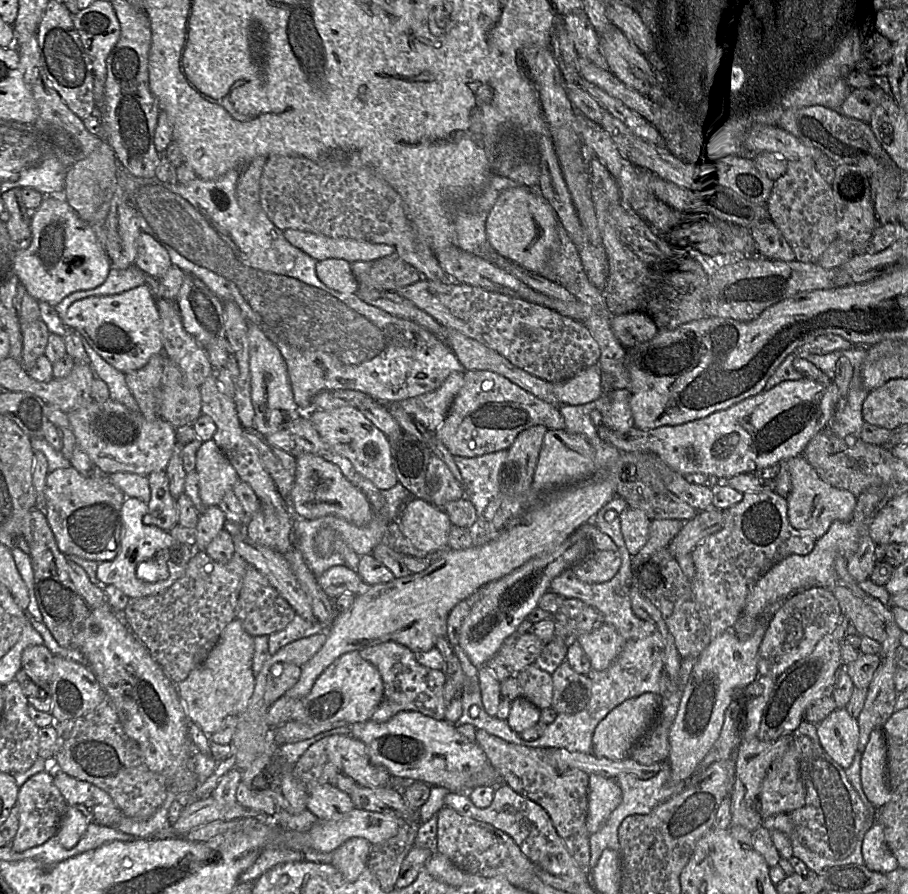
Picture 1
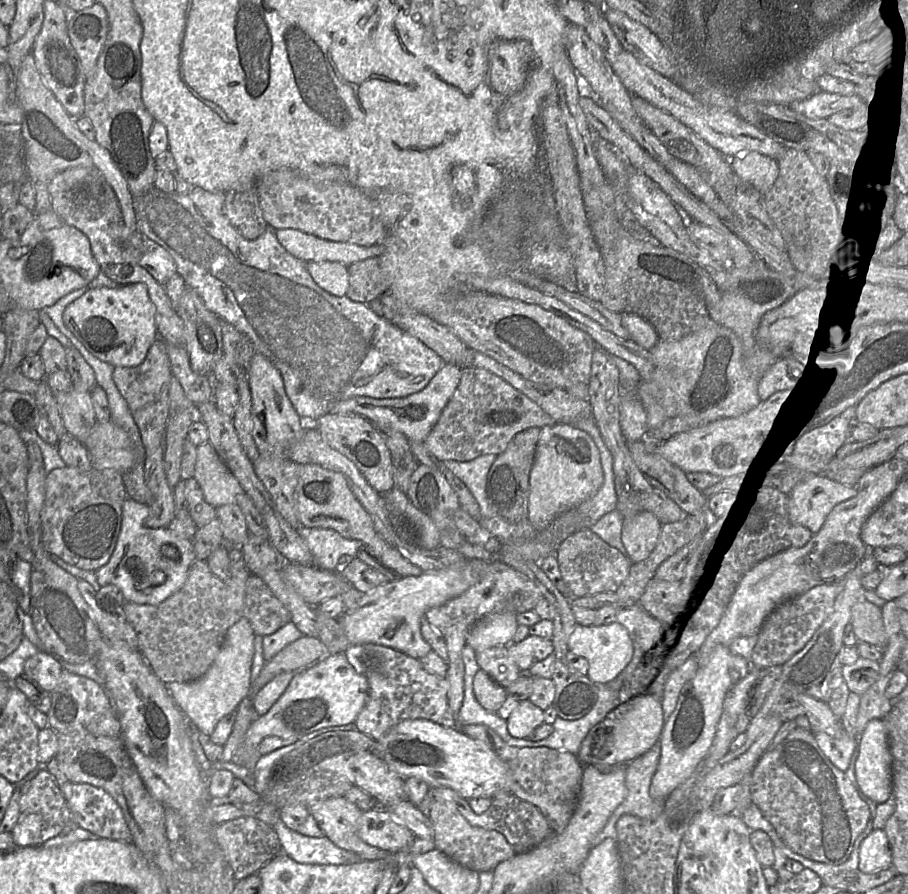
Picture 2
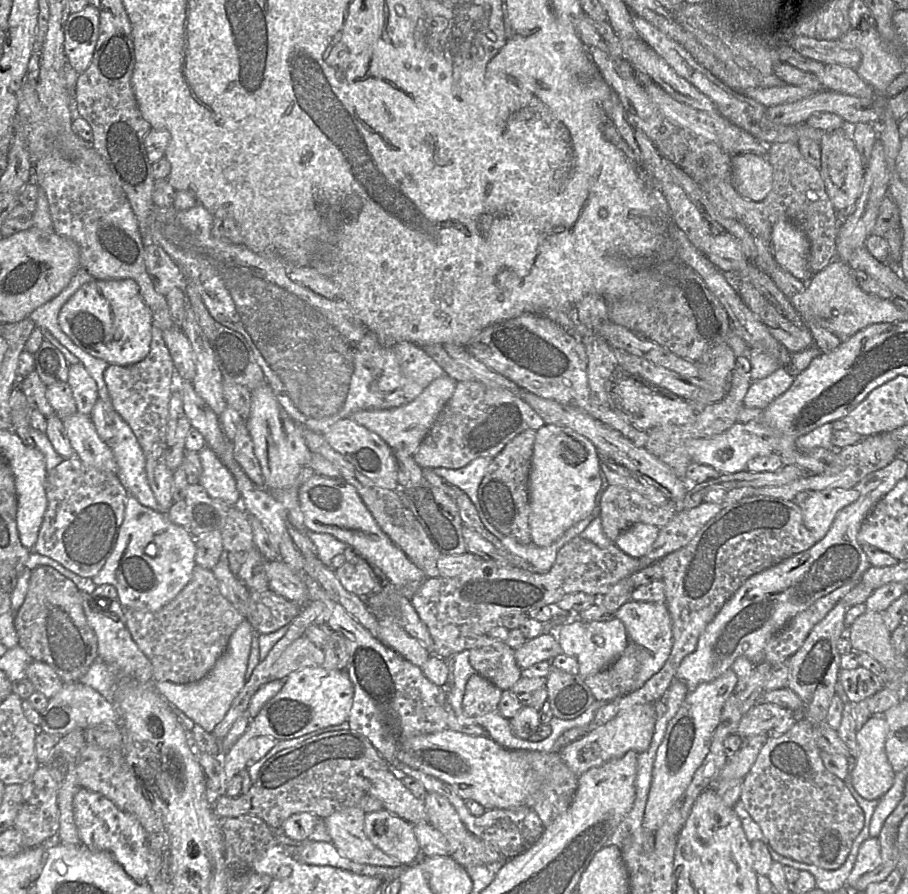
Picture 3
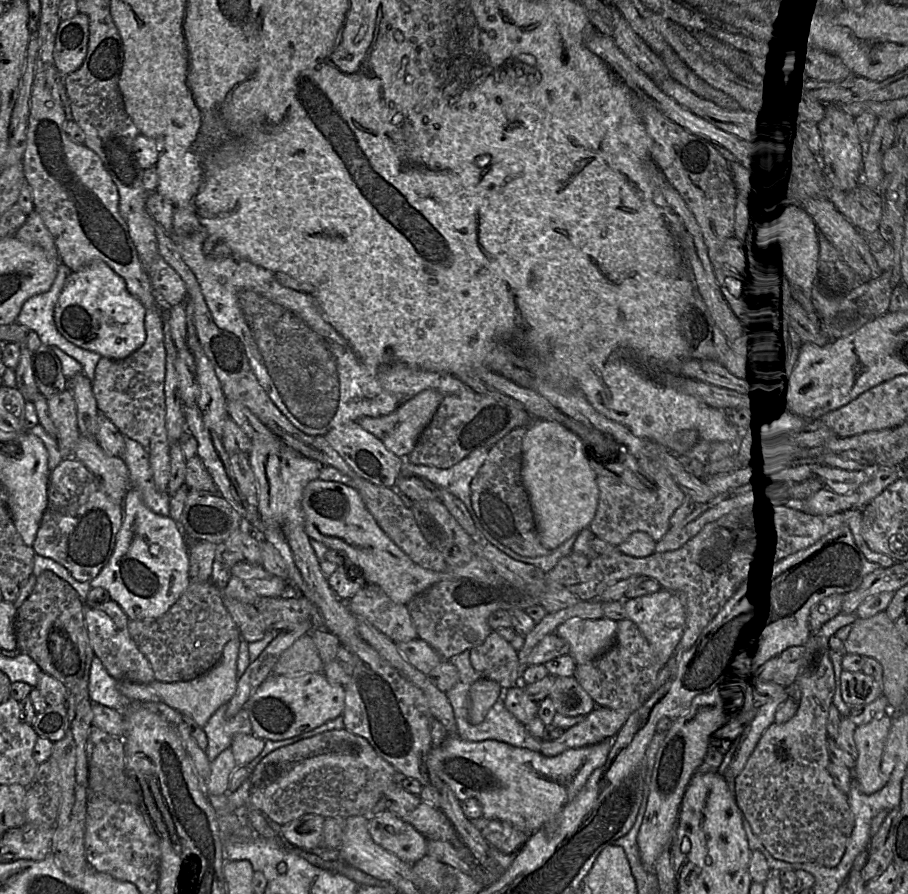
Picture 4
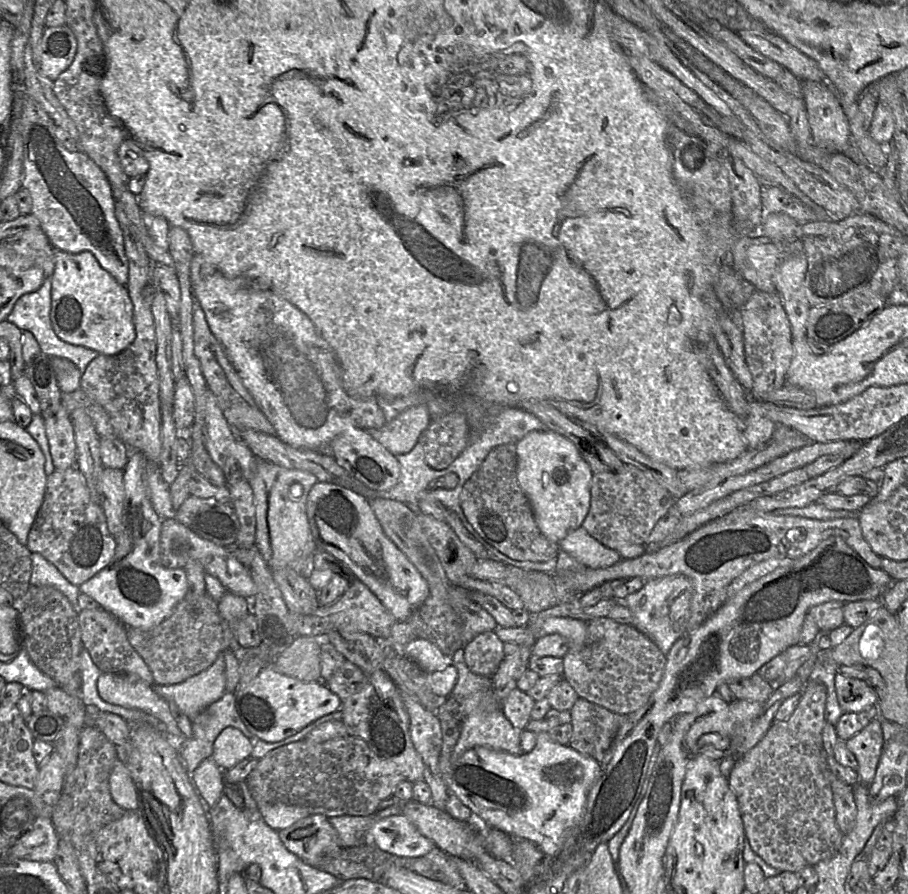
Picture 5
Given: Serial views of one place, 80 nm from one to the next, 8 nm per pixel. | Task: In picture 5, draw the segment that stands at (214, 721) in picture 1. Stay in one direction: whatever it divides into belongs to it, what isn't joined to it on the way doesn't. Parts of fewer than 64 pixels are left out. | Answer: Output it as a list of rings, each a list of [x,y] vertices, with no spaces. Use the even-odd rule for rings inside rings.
[[[225,652],[205,671],[172,685],[153,686],[167,701],[173,701],[189,718],[206,710],[226,692]]]

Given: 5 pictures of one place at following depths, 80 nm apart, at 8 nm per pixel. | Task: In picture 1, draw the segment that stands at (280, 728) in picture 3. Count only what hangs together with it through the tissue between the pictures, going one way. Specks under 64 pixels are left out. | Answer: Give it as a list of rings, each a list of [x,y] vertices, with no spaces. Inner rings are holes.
[[[359,650],[342,654],[318,677],[310,693],[303,698],[294,699],[283,695],[268,709],[266,722],[276,728],[289,721],[333,723],[362,722],[371,719],[382,701],[383,680],[379,670],[363,659]]]

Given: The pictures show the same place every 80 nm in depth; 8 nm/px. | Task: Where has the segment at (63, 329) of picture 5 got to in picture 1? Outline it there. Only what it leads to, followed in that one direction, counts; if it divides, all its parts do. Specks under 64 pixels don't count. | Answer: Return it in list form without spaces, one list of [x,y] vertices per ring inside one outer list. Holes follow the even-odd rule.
[[[146,283],[119,294],[80,299],[70,305],[62,322],[74,329],[101,357],[123,373],[138,370],[153,355],[163,353],[159,310]]]

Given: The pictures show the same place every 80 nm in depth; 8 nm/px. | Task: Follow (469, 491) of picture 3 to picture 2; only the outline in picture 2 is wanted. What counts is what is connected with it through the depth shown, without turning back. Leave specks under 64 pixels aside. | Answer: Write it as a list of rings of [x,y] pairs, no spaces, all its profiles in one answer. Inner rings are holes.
[[[486,454],[465,462],[456,460],[444,462],[446,468],[467,486],[479,508],[484,507],[487,475],[497,456],[495,454]]]

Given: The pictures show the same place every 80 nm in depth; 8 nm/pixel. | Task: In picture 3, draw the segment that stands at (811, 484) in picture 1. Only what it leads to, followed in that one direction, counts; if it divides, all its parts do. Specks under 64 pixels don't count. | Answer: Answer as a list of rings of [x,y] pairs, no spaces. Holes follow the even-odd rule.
[[[824,489],[811,491],[801,505],[807,528],[819,541],[830,530],[837,514],[859,498],[855,489]]]

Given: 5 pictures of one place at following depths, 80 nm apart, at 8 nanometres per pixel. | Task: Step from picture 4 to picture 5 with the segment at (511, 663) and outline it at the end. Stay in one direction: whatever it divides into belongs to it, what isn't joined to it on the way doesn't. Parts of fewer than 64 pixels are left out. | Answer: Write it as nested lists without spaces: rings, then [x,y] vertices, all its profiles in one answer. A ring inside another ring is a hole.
[[[494,631],[478,634],[463,650],[469,670],[484,677],[492,677],[505,658],[504,643]]]

